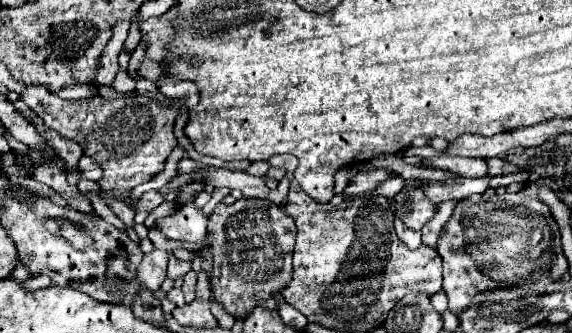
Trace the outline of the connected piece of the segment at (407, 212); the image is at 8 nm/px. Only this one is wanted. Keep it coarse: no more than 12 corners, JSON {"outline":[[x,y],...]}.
{"outline":[[406,182],[396,194],[396,216],[420,230],[436,206]]}

